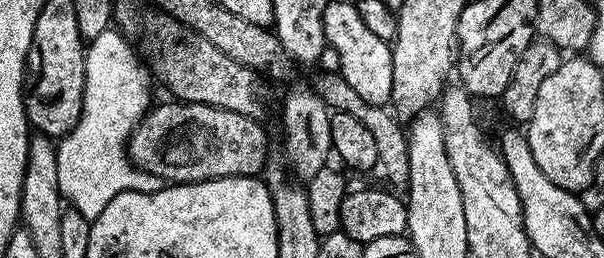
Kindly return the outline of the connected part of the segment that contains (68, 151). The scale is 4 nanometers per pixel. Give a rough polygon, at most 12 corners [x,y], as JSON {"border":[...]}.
{"border":[[129,43],[85,46],[82,114],[61,138],[62,196],[91,223],[160,179],[126,150],[151,108]]}

